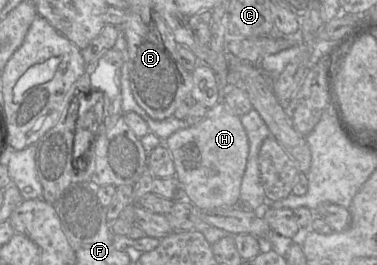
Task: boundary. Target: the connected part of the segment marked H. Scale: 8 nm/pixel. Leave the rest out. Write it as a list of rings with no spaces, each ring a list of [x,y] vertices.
[[[219,100],[208,108],[205,118],[194,126],[179,129],[166,138],[176,177],[188,201],[200,209],[240,206],[240,187],[248,156],[248,138],[240,116]]]

